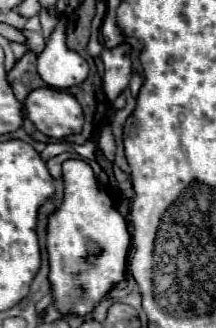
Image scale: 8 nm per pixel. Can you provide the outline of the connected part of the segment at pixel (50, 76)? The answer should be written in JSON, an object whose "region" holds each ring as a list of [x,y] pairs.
{"region":[[[60,19],[46,41],[46,49],[38,57],[38,75],[46,85],[60,85],[60,89],[68,89],[80,85],[88,77],[88,71],[90,67],[86,59],[66,47],[64,21]]]}

